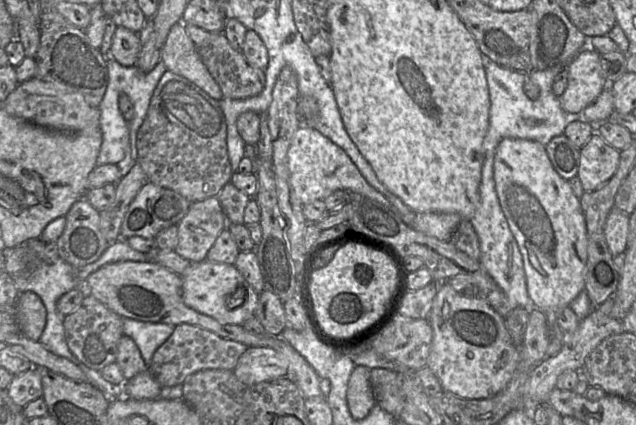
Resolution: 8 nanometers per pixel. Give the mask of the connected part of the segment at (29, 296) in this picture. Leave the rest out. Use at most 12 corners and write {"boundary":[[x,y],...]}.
{"boundary":[[19,293],[16,317],[21,334],[39,341],[46,308],[36,293]]}

